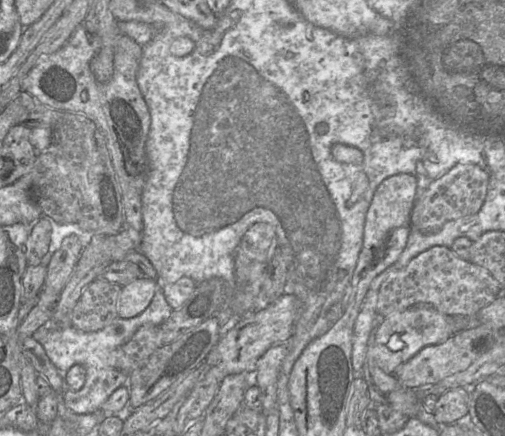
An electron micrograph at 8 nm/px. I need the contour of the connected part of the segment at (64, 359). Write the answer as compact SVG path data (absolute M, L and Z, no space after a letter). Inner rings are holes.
M157 285L152 301L142 313L131 318L118 317L101 330L83 332L72 326L58 329L44 325L33 334L32 337L44 347L47 356L61 374L65 374L75 364L80 364L86 369L83 387L77 391L68 388L62 394L62 400L70 411L75 414L100 412L101 406L110 395L125 385L128 376L115 367L115 349L130 340L141 326L162 325L170 317L173 309L164 295L163 285Z

